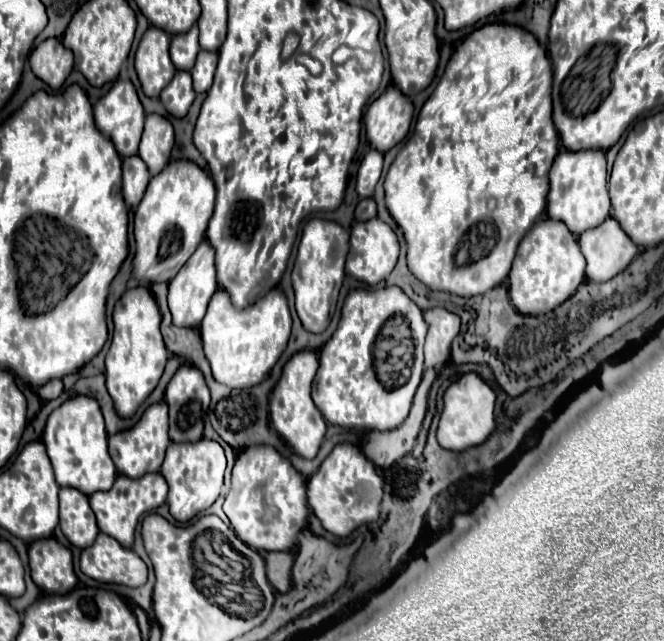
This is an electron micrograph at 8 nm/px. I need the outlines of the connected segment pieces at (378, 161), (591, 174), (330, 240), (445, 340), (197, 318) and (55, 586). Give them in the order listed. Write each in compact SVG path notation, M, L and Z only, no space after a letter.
M379 150L367 152L359 166L359 176L357 176L357 192L361 198L371 198L375 192L375 186L381 178L383 170L383 154Z
M603 150L559 152L549 172L551 190L547 200L547 214L553 220L565 222L573 236L581 236L585 230L599 226L611 212L607 194L607 162Z
M313 218L307 222L299 242L297 260L291 272L295 290L295 308L307 332L321 334L329 326L331 300L335 300L341 290L347 252L349 252L349 232L343 226L321 218Z
M431 308L423 316L429 328L427 342L425 342L425 368L441 368L449 360L453 338L459 334L459 316L453 312L447 312L445 308Z
M203 240L199 244L199 248L193 252L193 256L179 270L179 274L169 282L169 310L173 314L175 326L183 326L183 328L199 328L201 326L201 318L205 316L207 304L217 290L213 260L215 260L215 250L209 246L207 240Z
M41 538L29 546L33 582L47 594L69 594L77 586L71 552L55 538Z

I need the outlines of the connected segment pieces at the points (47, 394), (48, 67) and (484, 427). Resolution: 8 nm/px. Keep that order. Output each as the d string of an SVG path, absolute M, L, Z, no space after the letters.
M51 380L45 386L41 386L37 392L39 392L41 400L45 400L45 402L53 400L53 398L57 398L63 392L63 382L61 380Z
M49 38L31 52L29 64L37 78L59 90L73 70L73 52L67 50L61 40Z
M473 372L463 374L457 382L453 382L445 390L443 400L445 400L445 408L439 420L439 428L437 428L437 440L441 448L461 452L465 448L479 446L489 438L489 434L495 428L495 414L493 414L495 392L477 374Z

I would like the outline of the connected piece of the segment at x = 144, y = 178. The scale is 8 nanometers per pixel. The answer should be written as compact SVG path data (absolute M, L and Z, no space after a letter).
M139 156L123 158L123 198L129 208L137 208L149 180L151 174Z

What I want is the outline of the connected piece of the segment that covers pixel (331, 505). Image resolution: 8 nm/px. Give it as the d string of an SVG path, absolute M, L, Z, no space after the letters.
M337 444L319 470L307 480L307 498L313 514L321 520L321 526L333 536L345 538L361 524L375 522L379 518L383 480L373 462L369 462L357 446Z

